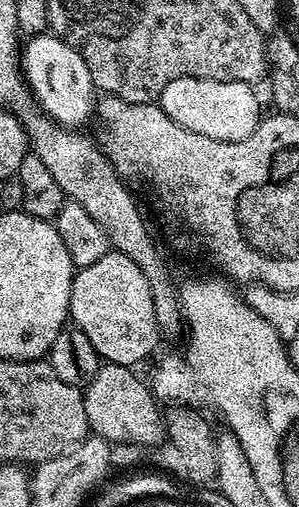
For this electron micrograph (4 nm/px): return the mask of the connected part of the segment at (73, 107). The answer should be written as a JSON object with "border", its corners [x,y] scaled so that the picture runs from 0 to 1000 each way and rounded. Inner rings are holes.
{"border":[[[177,65],[90,75],[74,101],[74,144],[117,205],[204,250],[274,254],[321,219],[321,174],[281,112]],[[90,83],[90,85],[87,85]]]}

